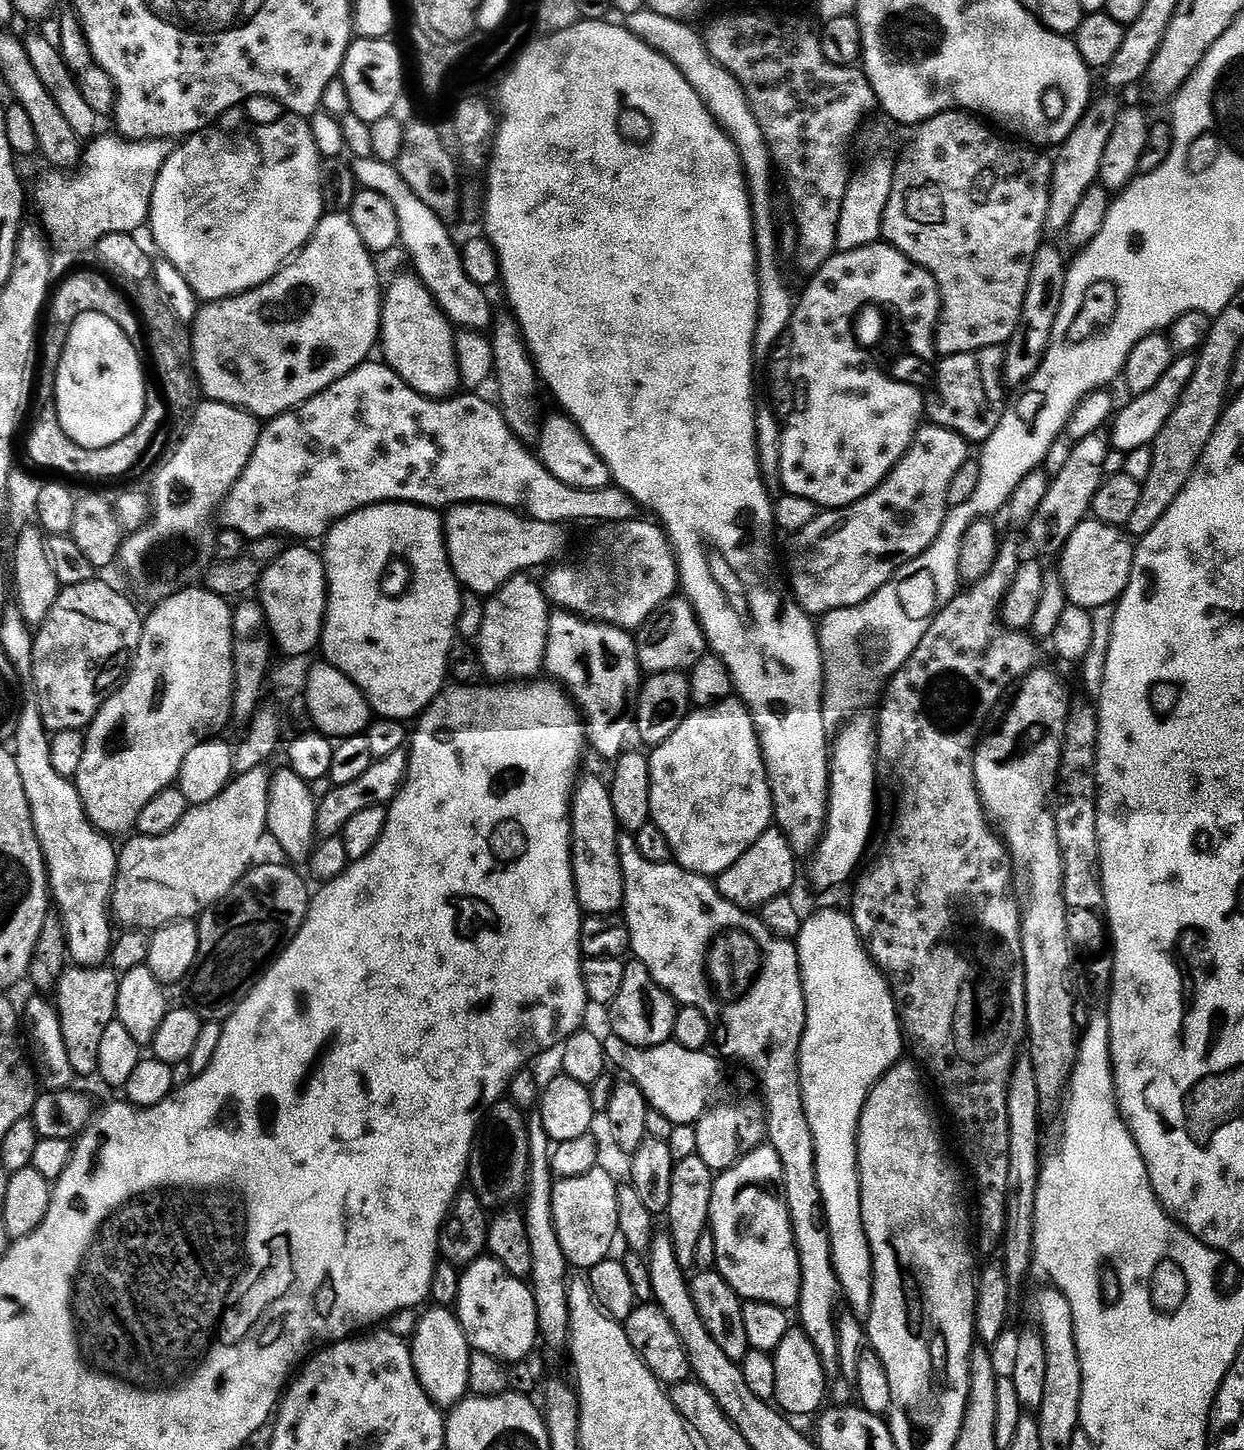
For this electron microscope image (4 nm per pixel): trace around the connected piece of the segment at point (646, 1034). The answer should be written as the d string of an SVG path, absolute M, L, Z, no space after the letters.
M629 959L624 965L622 990L610 1005L612 1026L610 1032L638 1048L656 1047L673 1039L672 1031L676 1025L678 1005L672 995L657 982L640 960Z

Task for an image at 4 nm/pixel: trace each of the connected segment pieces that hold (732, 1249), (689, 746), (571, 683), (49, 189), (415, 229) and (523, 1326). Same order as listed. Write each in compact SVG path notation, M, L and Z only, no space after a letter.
M761 1146L746 1154L732 1168L715 1177L710 1206L710 1230L716 1239L718 1254L715 1271L730 1282L730 1286L747 1302L770 1302L785 1310L792 1310L800 1303L800 1259L792 1233L792 1219L788 1199L784 1196L784 1174L778 1154L770 1146Z
M729 698L712 708L689 711L682 726L678 726L666 742L651 749L648 765L652 782L651 823L666 834L675 863L687 872L709 878L719 876L734 866L734 862L738 862L738 858L742 858L742 854L762 838L766 829L773 827L772 791L760 739L751 714L739 699Z
M556 610L548 618L546 668L567 689L582 713L591 747L593 744L604 760L619 760L636 730L636 705L642 687L635 639L623 628L585 619L572 611Z
M103 134L97 135L95 139L91 141L83 149L82 163L79 165L78 171L75 174L65 174L60 170L48 170L48 173L40 180L40 185L36 188L36 204L40 207L40 216L44 219L42 223L43 229L51 236L53 241L61 240L64 244L76 244L81 240L82 243L88 244L88 246L94 246L101 240L106 234L114 234L115 232L131 232L135 233L136 228L140 228L149 223L148 212L152 208L152 191L156 185L156 179L158 174L162 170L162 166L168 160L168 153L170 151L169 145L162 140L125 140L123 136L119 134L111 134L112 136L103 136Z
M376 157L370 159L354 158L350 167L355 175L357 185L365 191L382 194L398 215L401 246L407 252L413 271L430 290L436 304L455 327L475 332L487 331L494 322L494 313L483 287L478 286L466 274L463 253L448 232L443 217L430 210L402 178L399 169L383 163Z
M481 1258L463 1269L454 1311L473 1349L505 1362L527 1361L540 1336L531 1287L491 1258Z

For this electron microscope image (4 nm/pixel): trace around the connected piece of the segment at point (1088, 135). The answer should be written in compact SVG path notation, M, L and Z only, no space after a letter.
M1097 99L1089 107L1078 126L1059 145L1057 156L1054 156L1052 165L1052 197L1048 207L1047 231L1063 233L1068 224L1074 218L1074 212L1078 210L1078 204L1090 190L1092 185L1100 179L1100 167L1103 164L1103 155L1106 152L1106 144L1110 141L1110 134L1114 131L1116 120L1122 111L1121 105L1116 105L1112 100Z

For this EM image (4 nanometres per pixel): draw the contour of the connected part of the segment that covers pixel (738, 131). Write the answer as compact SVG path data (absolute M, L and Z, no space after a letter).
M653 12L651 16L634 14L627 17L626 27L638 38L642 38L642 42L646 42L651 48L658 50L658 54L670 58L670 62L674 62L674 66L678 66L678 70L686 78L686 82L690 82L690 86L694 86L694 90L702 98L702 102L710 110L713 118L732 137L732 141L744 162L744 170L748 175L748 192L752 198L752 217L756 230L756 260L759 266L760 278L760 317L758 318L758 330L756 331L756 351L764 354L779 342L780 335L783 332L785 335L789 331L794 311L794 296L792 300L792 292L788 289L787 282L784 281L784 272L780 269L779 264L780 240L776 237L776 208L772 205L772 172L774 176L774 165L772 163L772 151L768 148L766 142L766 134L762 134L762 126L758 126L758 118L754 114L742 86L734 78L734 74L730 74L730 70L723 68L712 57L710 50L704 44L703 35L699 31L695 32L691 23L666 18L662 14Z

